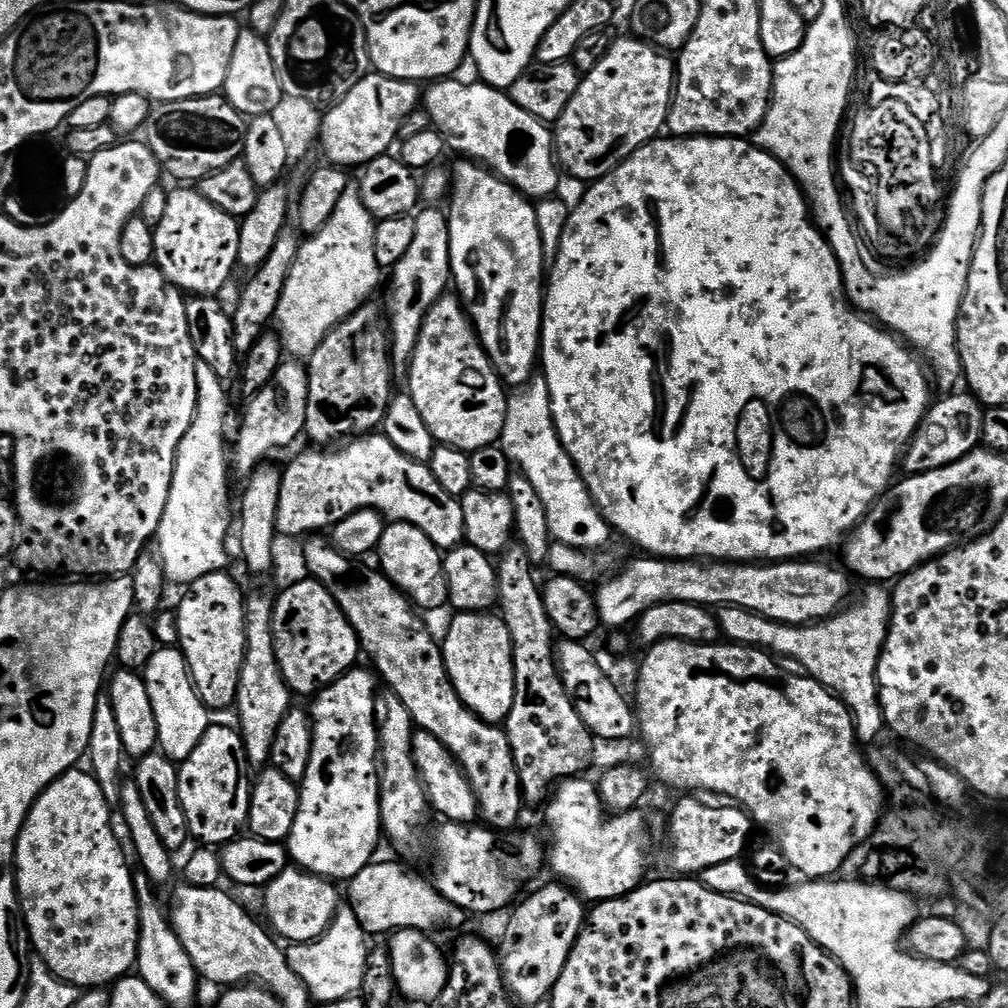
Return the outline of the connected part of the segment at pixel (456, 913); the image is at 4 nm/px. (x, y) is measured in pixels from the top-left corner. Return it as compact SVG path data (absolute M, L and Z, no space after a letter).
M367 864L346 888L347 903L354 910L362 930L372 938L402 928L434 932L436 928L460 928L470 914L446 899L428 879L407 872L400 864Z

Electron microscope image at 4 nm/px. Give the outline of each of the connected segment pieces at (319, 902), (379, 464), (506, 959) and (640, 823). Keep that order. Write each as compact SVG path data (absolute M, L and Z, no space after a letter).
M290 866L263 889L263 915L268 915L271 929L289 945L309 944L332 925L336 911L342 907L342 892L335 883L302 868Z
M364 434L359 438L352 438L347 441L345 448L340 448L337 452L328 452L332 450L312 450L316 452L304 452L301 456L296 456L292 460L292 465L287 469L283 469L280 477L280 491L282 493L282 528L288 532L297 532L300 538L307 537L309 534L320 534L325 530L331 529L333 524L342 522L342 518L346 518L350 514L354 514L358 510L366 510L372 508L381 516L392 522L403 522L405 524L413 524L418 526L418 530L422 530L422 534L426 534L426 538L430 538L430 542L434 542L434 546L438 546L442 550L457 548L458 545L465 543L464 539L464 519L462 518L462 506L459 499L450 494L446 494L446 490L442 490L442 486L438 486L438 481L434 479L434 474L429 470L427 464L418 462L412 458L406 458L406 454L402 454L398 450L398 446L394 446L394 442L387 440L383 434Z
M555 883L538 889L524 901L521 899L511 909L512 917L498 943L504 984L519 1003L521 1000L524 1004L540 1004L551 997L552 988L562 974L562 966L566 966L566 958L570 958L570 950L586 923L585 901L563 883Z
M564 778L555 785L546 807L544 820L548 823L548 832L552 835L550 844L550 868L557 872L565 885L571 886L585 901L599 902L613 900L630 894L645 883L648 863L652 860L652 851L656 848L656 824L644 813L644 810L618 812L606 817L604 803L600 800L600 790L595 783L585 778Z

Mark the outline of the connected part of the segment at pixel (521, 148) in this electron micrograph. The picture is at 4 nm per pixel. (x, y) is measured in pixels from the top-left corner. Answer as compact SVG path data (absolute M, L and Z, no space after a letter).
M460 79L433 80L422 92L422 110L431 118L432 128L440 133L445 145L461 152L461 157L471 158L495 172L501 180L529 198L551 197L562 177L561 169L554 159L553 129L545 121L534 118L534 114L526 114L526 110L515 104L507 91L492 88L483 82L467 84Z

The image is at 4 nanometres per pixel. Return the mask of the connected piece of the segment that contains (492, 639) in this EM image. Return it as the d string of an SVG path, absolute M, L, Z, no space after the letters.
M456 612L448 624L448 633L442 636L444 665L450 682L462 702L479 720L497 726L503 725L514 706L514 650L510 630L499 615L487 612Z

